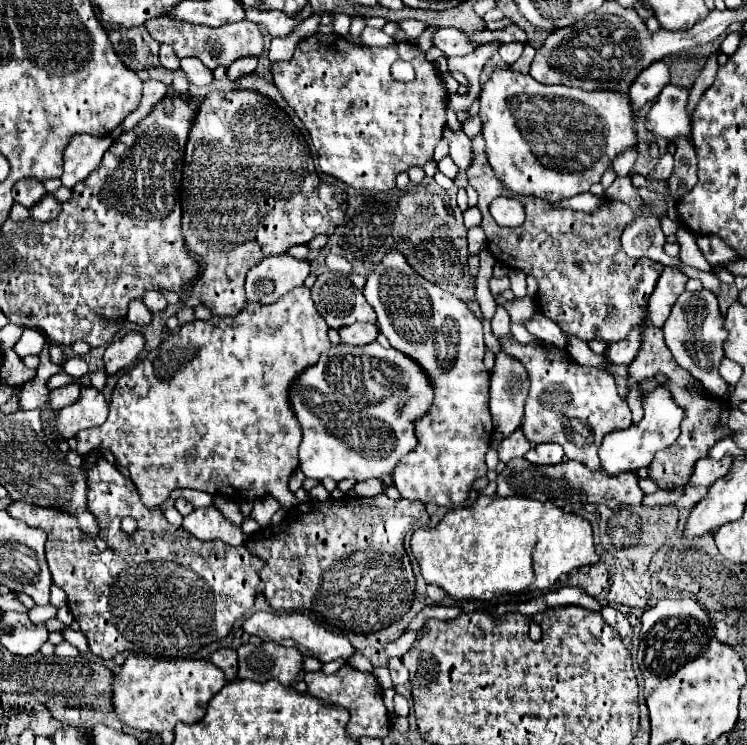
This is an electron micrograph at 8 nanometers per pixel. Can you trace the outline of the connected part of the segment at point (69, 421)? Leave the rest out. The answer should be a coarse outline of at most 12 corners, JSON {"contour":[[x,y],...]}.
{"contour":[[81,388],[81,398],[57,412],[63,438],[101,426],[109,416],[105,396]]}

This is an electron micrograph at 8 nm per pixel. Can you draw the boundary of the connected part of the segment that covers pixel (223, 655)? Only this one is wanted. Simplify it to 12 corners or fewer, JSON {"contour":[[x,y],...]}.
{"contour":[[219,648],[209,656],[221,668],[227,680],[235,680],[233,648]]}

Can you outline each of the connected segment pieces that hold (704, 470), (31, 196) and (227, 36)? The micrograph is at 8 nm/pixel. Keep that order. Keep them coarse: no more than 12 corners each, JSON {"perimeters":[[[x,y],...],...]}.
{"perimeters":[[[703,458],[695,464],[689,486],[711,486],[725,476],[731,458]],[[19,180],[13,200],[25,208],[35,206],[45,188],[37,180]],[[249,20],[221,28],[145,22],[149,34],[179,58],[207,68],[261,56],[261,28]]]}

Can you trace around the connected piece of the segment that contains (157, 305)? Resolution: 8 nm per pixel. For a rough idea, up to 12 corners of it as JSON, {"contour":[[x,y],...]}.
{"contour":[[146,291],[143,303],[152,312],[161,312],[167,300],[157,291]]}

